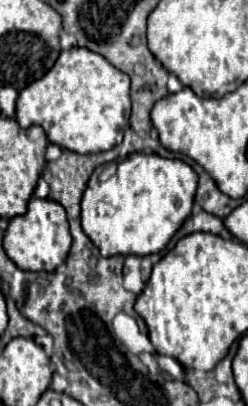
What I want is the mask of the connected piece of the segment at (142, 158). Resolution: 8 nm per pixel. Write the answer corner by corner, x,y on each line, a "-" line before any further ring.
131,153
93,171
81,199
81,225
103,257
159,253
191,215
195,191
197,173
185,161

